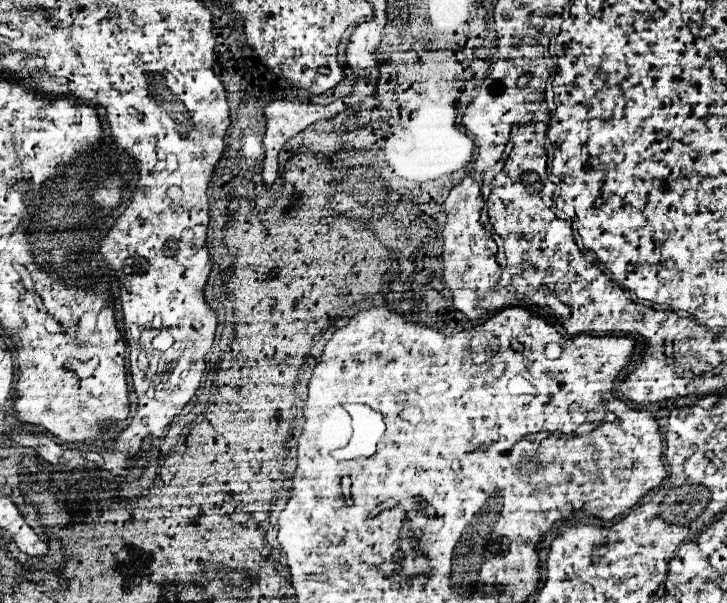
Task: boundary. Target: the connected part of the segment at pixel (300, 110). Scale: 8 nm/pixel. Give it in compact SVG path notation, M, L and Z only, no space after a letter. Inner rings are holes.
M277 100L271 102L265 108L265 116L267 116L267 132L263 136L263 146L265 146L265 160L263 160L263 182L269 188L273 184L273 180L277 178L277 154L279 150L285 146L285 142L289 138L293 138L295 134L299 134L301 130L305 130L309 124L325 120L325 118L335 118L339 112L343 112L345 108L335 108L333 104L321 106L321 104L311 104L311 102L289 102L289 100Z

